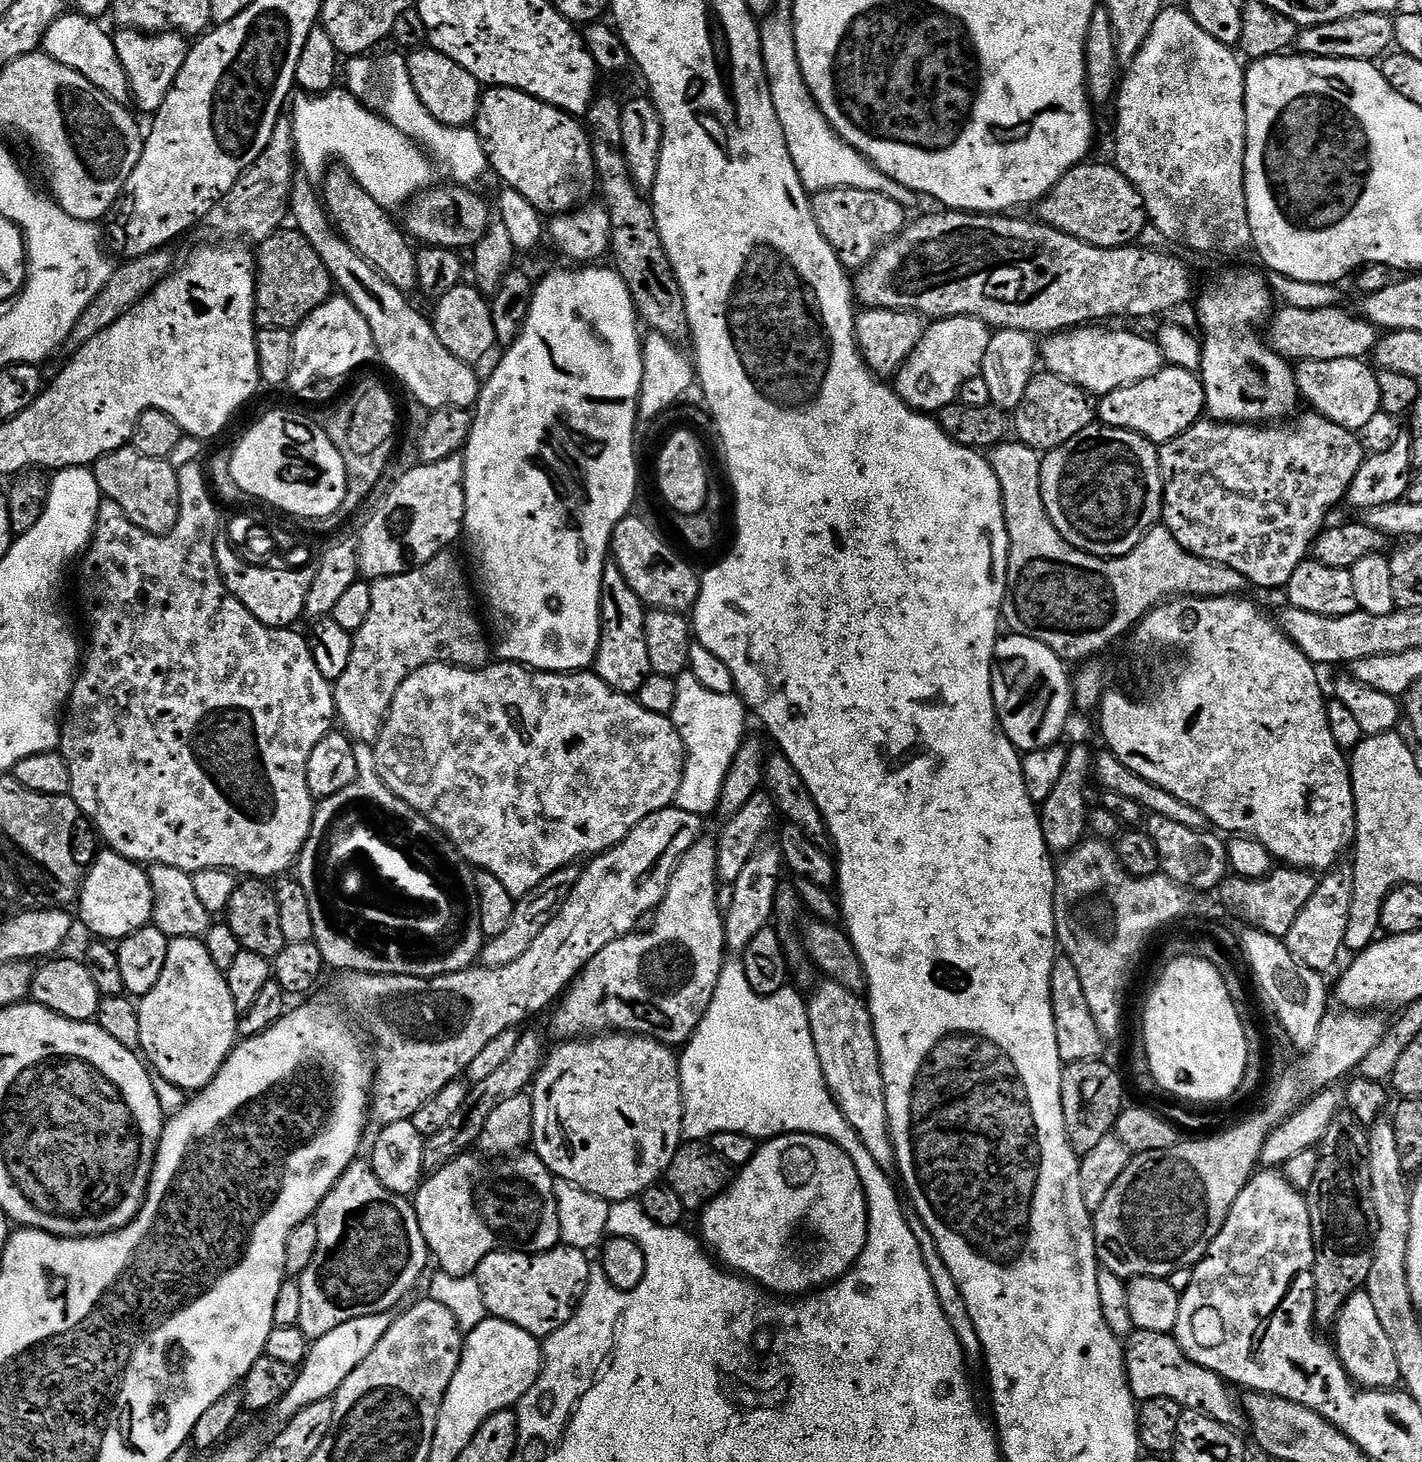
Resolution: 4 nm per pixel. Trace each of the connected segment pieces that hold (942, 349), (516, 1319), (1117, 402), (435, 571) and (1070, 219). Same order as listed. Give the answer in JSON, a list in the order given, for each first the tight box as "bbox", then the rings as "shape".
[{"bbox":[894,316,990,414],"shape":[[[946,316],[933,319],[931,323],[921,331],[912,352],[894,373],[896,393],[912,408],[928,414],[937,413],[942,406],[957,399],[959,392],[956,391],[964,375],[979,365],[990,335],[984,321],[975,316]]]},{"bbox":[476,1248,568,1330],"shape":[[[496,1248],[476,1264],[476,1288],[484,1303],[484,1312],[515,1324],[521,1330],[540,1324],[556,1308],[556,1295],[564,1284],[568,1272],[564,1269],[564,1256],[560,1252],[523,1252],[520,1248]]]},{"bbox":[1094,366,1198,438],"shape":[[[1161,366],[1155,372],[1141,375],[1131,382],[1109,387],[1101,396],[1104,397],[1094,404],[1094,412],[1100,415],[1097,416],[1099,423],[1108,424],[1111,428],[1125,428],[1145,438],[1156,435],[1164,438],[1177,427],[1175,424],[1183,418],[1192,399],[1195,396],[1197,399],[1198,376],[1195,372],[1187,372],[1181,368]]]},{"bbox":[331,552,490,741],"shape":[[[439,552],[397,576],[381,576],[371,581],[370,608],[360,628],[351,637],[348,660],[332,684],[331,707],[336,708],[339,727],[353,741],[375,741],[386,715],[384,683],[399,668],[439,660],[476,666],[490,652],[481,617],[478,612],[476,617],[472,609],[474,596],[466,583],[461,561],[459,564],[450,553]]]},{"bbox":[1039,163,1142,248],"shape":[[[1115,163],[1076,164],[1069,172],[1063,172],[1059,173],[1060,181],[1047,189],[1048,197],[1040,204],[1039,219],[1048,227],[1085,240],[1087,244],[1107,248],[1123,241],[1120,239],[1127,234],[1136,216],[1136,207],[1139,209],[1142,201],[1134,185],[1117,170]]]}]

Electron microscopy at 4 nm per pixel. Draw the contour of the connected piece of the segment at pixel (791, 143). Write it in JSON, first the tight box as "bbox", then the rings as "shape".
{"bbox":[759,11,918,210],"shape":[[[787,11],[777,16],[763,17],[759,25],[760,57],[764,60],[764,75],[768,93],[772,95],[774,110],[778,114],[778,122],[782,126],[782,134],[786,138],[786,146],[790,150],[790,158],[794,158],[794,166],[798,170],[798,178],[809,190],[827,190],[829,188],[857,188],[877,192],[901,204],[904,209],[912,210],[918,201],[917,193],[910,192],[898,182],[891,180],[886,174],[869,162],[868,158],[858,150],[854,150],[826,122],[820,113],[820,107],[808,93],[800,63],[796,58],[796,43],[792,38],[792,21]]]}

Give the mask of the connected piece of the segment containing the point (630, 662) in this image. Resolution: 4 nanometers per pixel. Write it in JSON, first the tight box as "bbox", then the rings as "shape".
{"bbox":[594,562,649,693],"shape":[[[615,562],[605,563],[600,578],[600,630],[594,644],[594,671],[618,692],[635,693],[642,677],[649,671],[648,651],[644,645],[645,609],[630,590]]]}

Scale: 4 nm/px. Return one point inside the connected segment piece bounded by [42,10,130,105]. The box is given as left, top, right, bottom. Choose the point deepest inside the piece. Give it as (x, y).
(78, 41)

